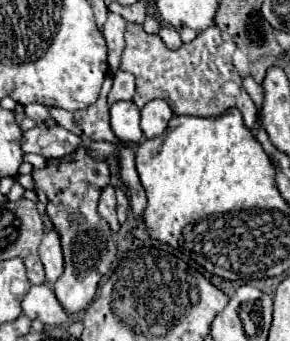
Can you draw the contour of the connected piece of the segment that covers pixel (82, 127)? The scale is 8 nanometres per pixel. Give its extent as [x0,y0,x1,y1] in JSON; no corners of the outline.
[49,76,121,144]

